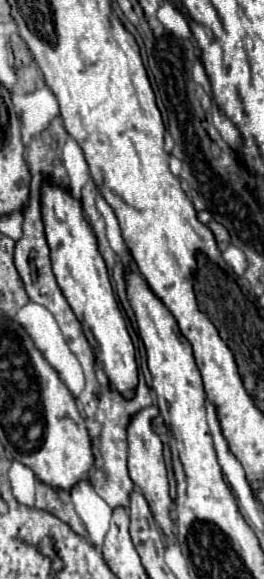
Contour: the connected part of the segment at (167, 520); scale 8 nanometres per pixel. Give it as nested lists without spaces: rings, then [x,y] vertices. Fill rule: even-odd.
[[[145,407],[137,411],[129,423],[127,423],[127,445],[129,445],[129,475],[133,483],[141,489],[143,497],[147,499],[151,513],[155,515],[155,521],[159,523],[161,531],[167,535],[167,539],[173,539],[173,517],[169,513],[171,509],[171,497],[169,497],[169,483],[167,483],[167,471],[163,463],[163,445],[157,433],[151,427],[151,421],[159,415],[157,407]]]

